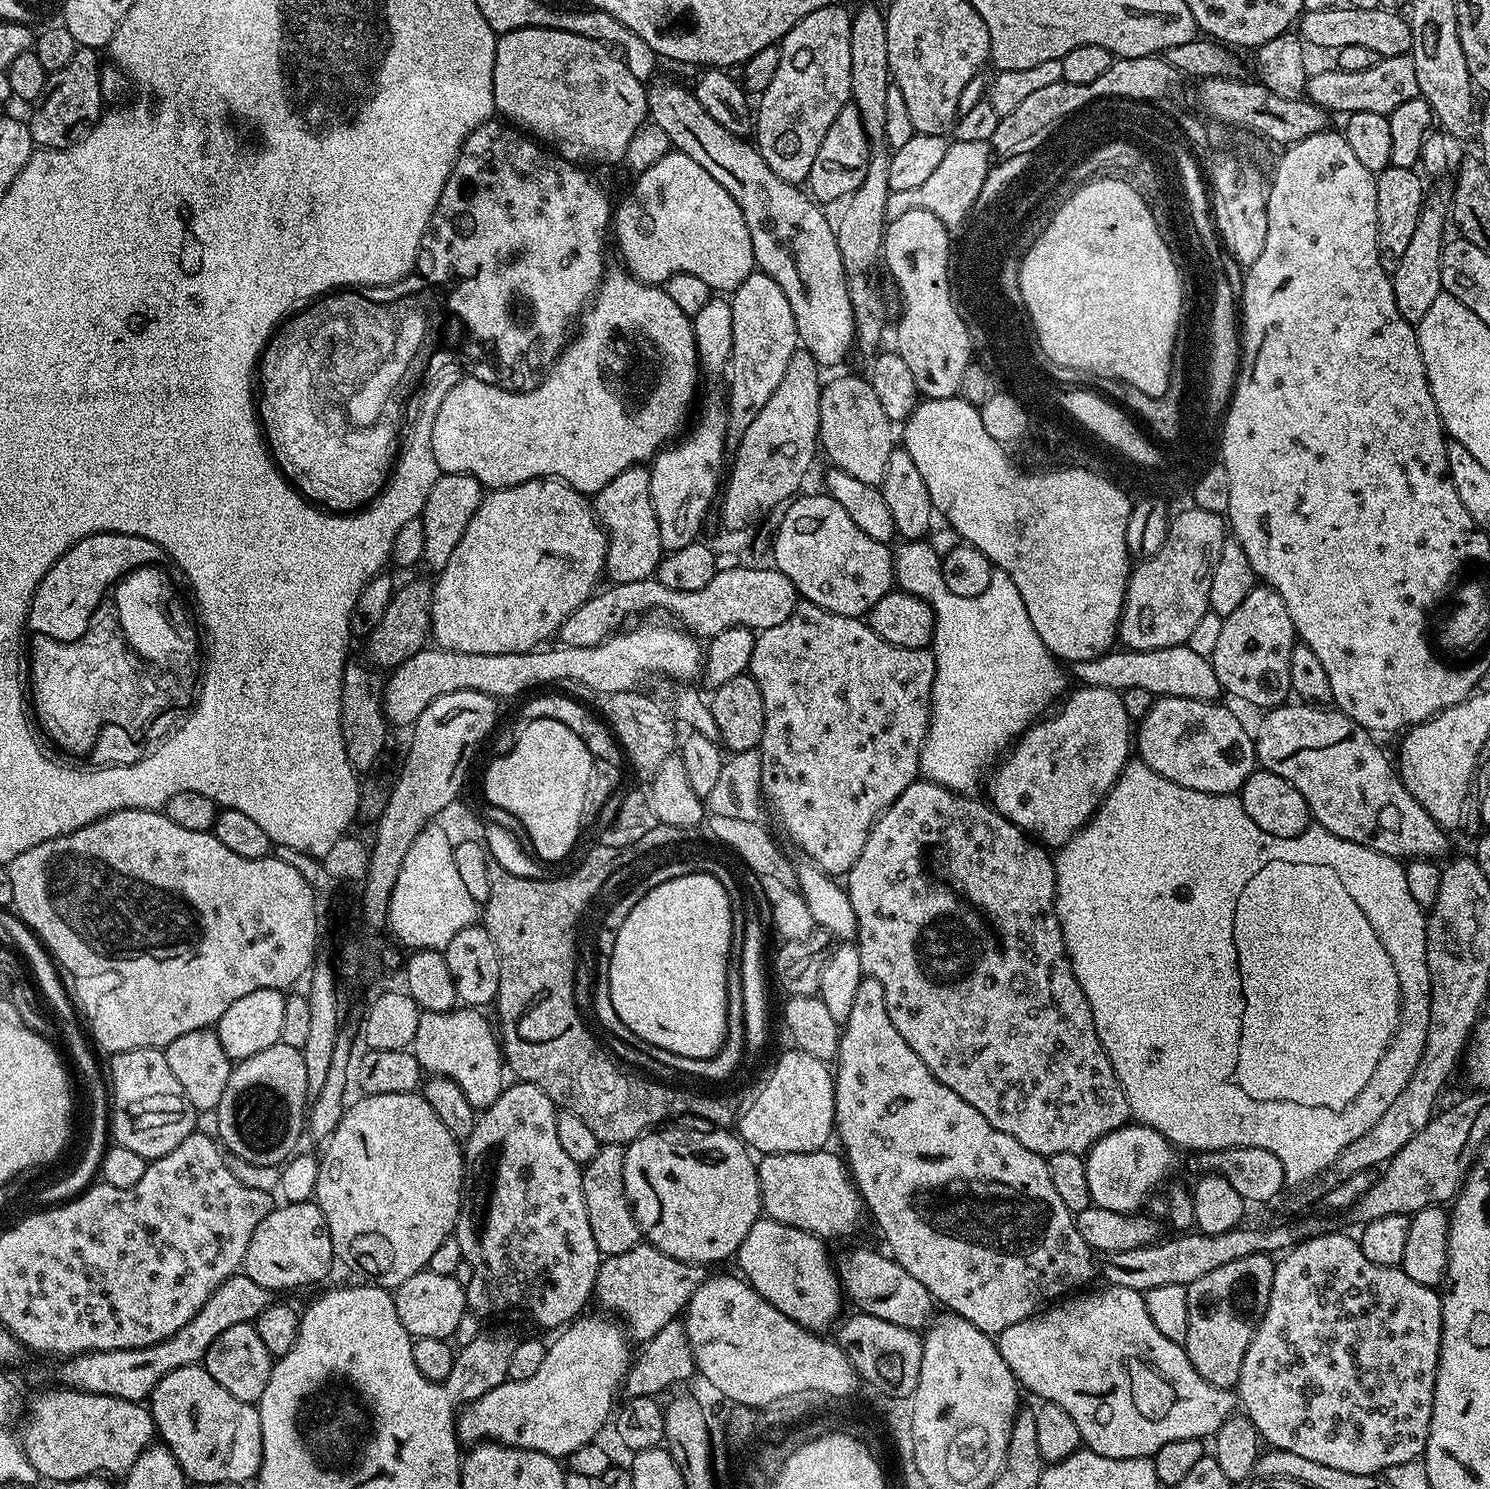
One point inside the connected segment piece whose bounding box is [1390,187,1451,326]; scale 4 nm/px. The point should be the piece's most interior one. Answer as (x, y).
(1418, 280)

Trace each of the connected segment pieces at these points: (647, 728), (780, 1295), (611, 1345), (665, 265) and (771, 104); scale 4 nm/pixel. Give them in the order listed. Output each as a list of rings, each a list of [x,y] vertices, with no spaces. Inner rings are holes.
[[[643,691],[635,692],[601,692],[595,697],[595,707],[612,729],[616,743],[620,745],[626,760],[629,760],[640,772],[651,774],[656,771],[666,758],[670,758],[678,748],[676,728],[673,717],[660,709],[656,700],[643,696]],[[673,724],[673,725],[672,725]],[[676,727],[676,728],[675,728]]]
[[[761,1218],[754,1222],[754,1226],[750,1226],[750,1234],[742,1238],[742,1246],[736,1251],[734,1260],[735,1263],[740,1263],[739,1275],[752,1285],[759,1296],[782,1310],[786,1318],[798,1322],[809,1332],[820,1334],[825,1331],[823,1328],[831,1329],[837,1323],[841,1315],[840,1300],[842,1301],[840,1277],[834,1271],[834,1260],[828,1257],[824,1244],[825,1241],[819,1236],[803,1232],[794,1226],[786,1226],[777,1220]]]
[[[584,1314],[573,1320],[557,1335],[561,1336],[553,1344],[547,1345],[548,1353],[538,1374],[525,1380],[507,1379],[486,1394],[482,1394],[482,1398],[472,1400],[459,1409],[456,1434],[461,1445],[475,1446],[481,1442],[495,1442],[505,1444],[508,1448],[525,1448],[545,1452],[547,1456],[567,1458],[579,1447],[597,1439],[596,1435],[603,1430],[607,1420],[609,1423],[613,1415],[614,1405],[617,1403],[616,1395],[621,1395],[624,1378],[628,1375],[634,1352],[633,1349],[628,1349],[629,1337],[615,1319],[604,1314],[588,1315]]]
[[[675,150],[666,153],[650,170],[635,177],[636,185],[628,192],[628,197],[614,208],[614,236],[620,247],[623,267],[644,284],[662,286],[674,274],[694,274],[702,278],[706,286],[720,294],[731,294],[736,287],[756,268],[754,250],[750,242],[750,230],[742,210],[730,194],[694,158]]]
[[[834,2],[830,6],[822,6],[822,10],[814,10],[814,14],[806,14],[806,18],[798,21],[780,41],[778,45],[780,50],[778,70],[774,70],[774,78],[770,78],[770,86],[766,86],[766,90],[759,93],[760,105],[757,103],[754,108],[754,143],[756,149],[762,154],[762,158],[766,158],[766,166],[770,166],[770,170],[774,170],[774,174],[778,174],[778,178],[791,184],[800,186],[807,181],[810,170],[814,166],[814,158],[818,154],[818,146],[822,146],[822,138],[826,138],[826,130],[830,130],[830,126],[834,126],[834,118],[838,118],[838,114],[842,114],[842,110],[852,99],[852,83],[850,82],[851,25],[852,12],[849,9],[844,9],[840,2]]]

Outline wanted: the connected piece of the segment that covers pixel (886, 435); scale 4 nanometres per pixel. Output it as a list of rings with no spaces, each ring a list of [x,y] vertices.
[[[863,375],[836,376],[820,389],[819,447],[828,455],[828,464],[840,468],[858,482],[879,485],[886,474],[886,462],[894,447],[894,421],[886,418],[886,410],[874,394],[874,386]]]

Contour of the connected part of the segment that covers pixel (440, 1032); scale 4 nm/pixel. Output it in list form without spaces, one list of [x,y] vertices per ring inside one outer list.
[[[457,1006],[448,1012],[421,1011],[418,1018],[418,1034],[414,1034],[411,1051],[416,1053],[421,1069],[434,1076],[445,1076],[454,1082],[466,1094],[473,1108],[483,1110],[496,1101],[506,1087],[506,1065],[502,1055],[502,1044],[497,1033],[488,1025],[488,1020],[483,1016],[483,1011],[472,1006]]]

